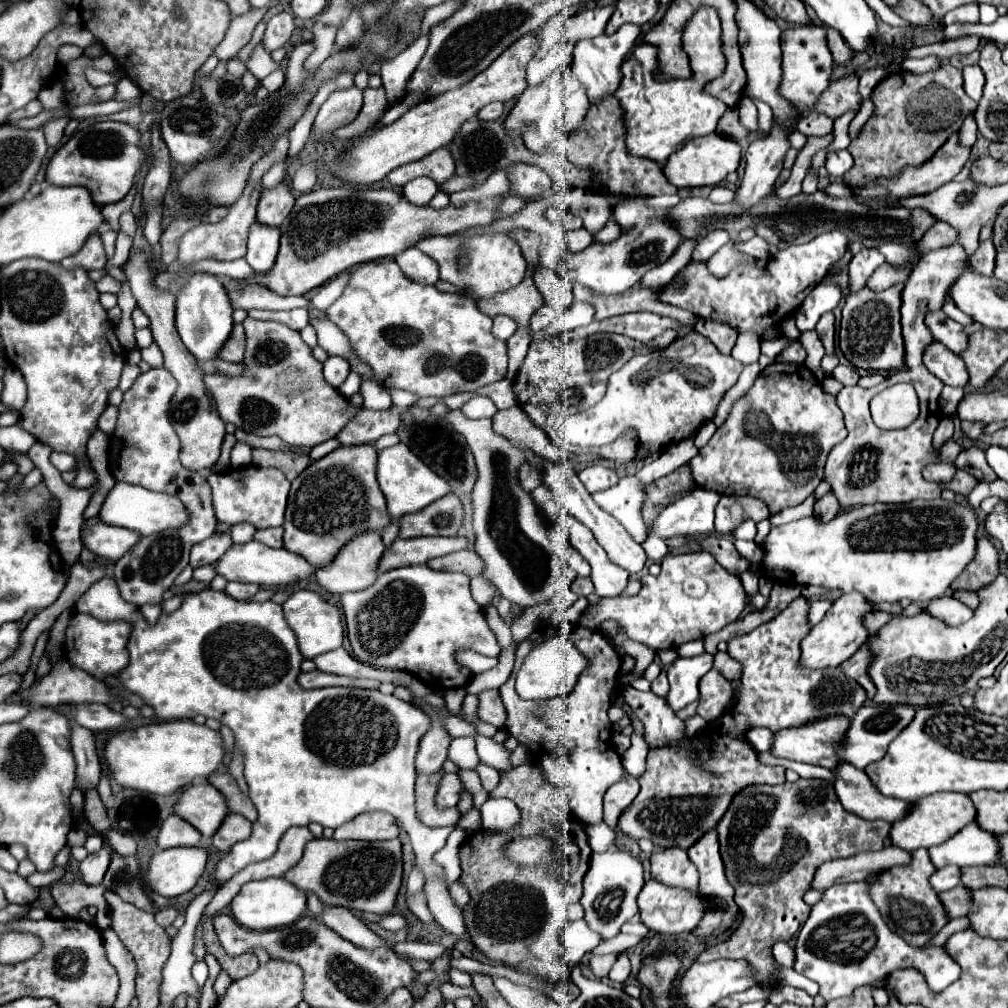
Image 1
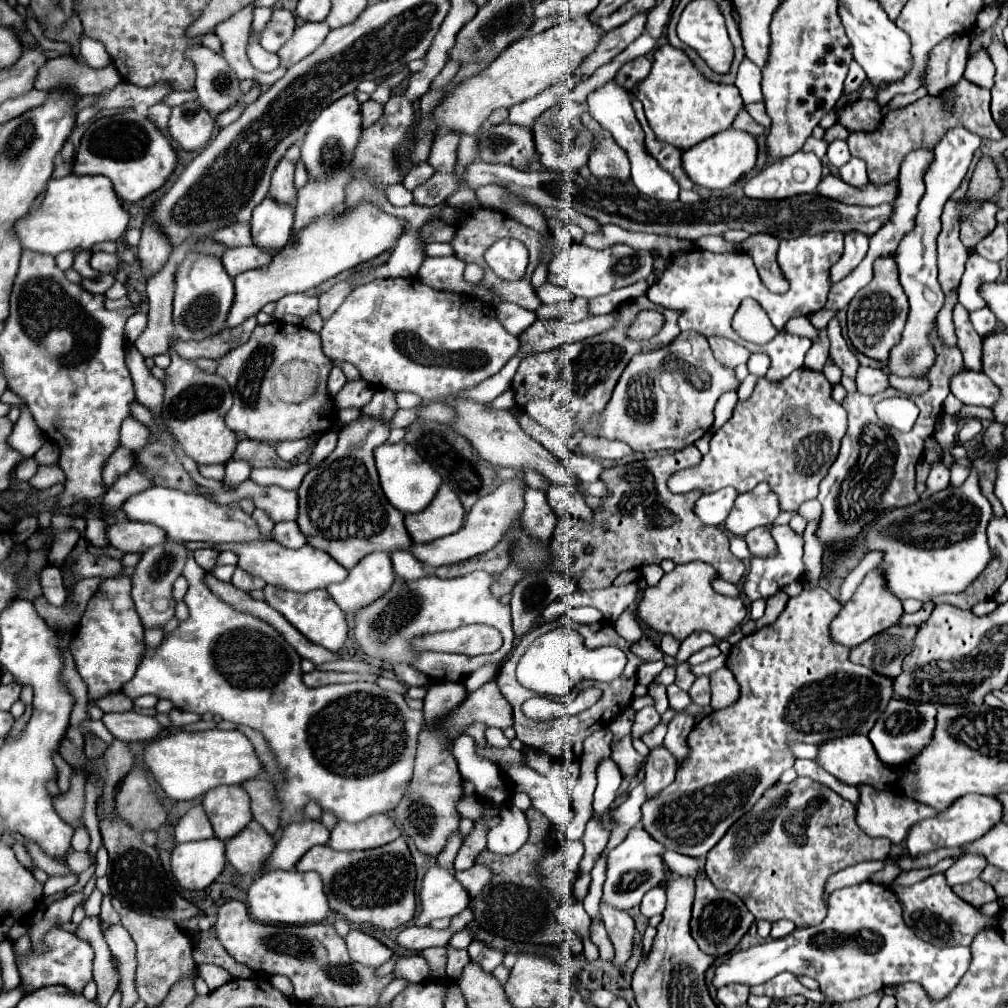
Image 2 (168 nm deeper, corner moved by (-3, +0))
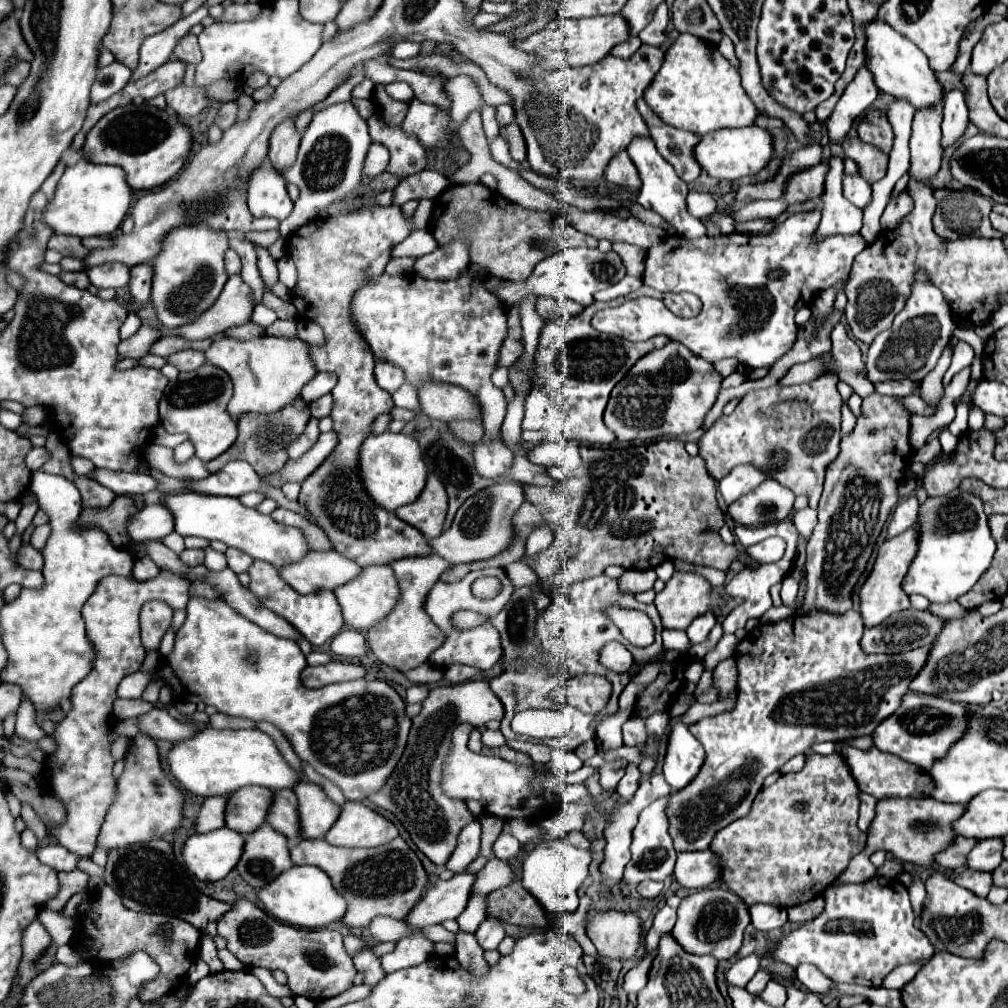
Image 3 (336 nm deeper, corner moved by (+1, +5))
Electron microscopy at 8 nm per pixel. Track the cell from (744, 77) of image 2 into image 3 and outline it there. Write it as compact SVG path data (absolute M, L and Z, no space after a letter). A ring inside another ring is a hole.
M723 34L722 39L720 39L720 43L718 43L718 51L724 55L724 57L728 57L736 67L738 67L738 59L736 59L736 55L734 55L734 47L732 47L732 41Z

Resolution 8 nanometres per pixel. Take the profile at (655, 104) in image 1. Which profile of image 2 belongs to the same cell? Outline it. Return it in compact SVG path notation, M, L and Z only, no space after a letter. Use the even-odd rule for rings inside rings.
M670 44L656 48L650 74L632 92L642 104L650 128L658 142L672 144L678 150L688 150L694 144L730 128L738 110L744 106L736 86L712 84L688 60L684 52Z

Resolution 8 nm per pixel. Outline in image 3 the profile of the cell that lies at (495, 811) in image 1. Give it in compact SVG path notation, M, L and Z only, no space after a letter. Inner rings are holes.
M502 833L494 843L494 855L502 861L512 861L518 855L518 851L520 851L518 839L514 839L512 835L506 835L506 833Z

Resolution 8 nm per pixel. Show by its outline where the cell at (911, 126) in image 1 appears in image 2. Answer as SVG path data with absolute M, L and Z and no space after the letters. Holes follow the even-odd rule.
M960 80L956 86L944 90L940 96L924 96L906 108L898 108L882 118L880 126L872 132L854 132L846 142L850 146L850 154L862 158L868 164L868 178L874 184L888 182L898 176L900 164L904 162L906 154L910 154L916 148L936 148L936 144L942 140L944 132L950 128L962 126L982 138L988 140L1000 140L1002 132L994 124L990 114L990 92L982 90L968 80Z

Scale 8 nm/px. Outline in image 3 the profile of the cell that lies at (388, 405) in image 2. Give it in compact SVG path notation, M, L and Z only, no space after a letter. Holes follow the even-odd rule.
M382 359L376 361L374 375L376 375L378 385L380 385L382 389L386 389L388 393L394 393L394 391L406 381L400 367L396 367L396 365L390 363L390 361L382 361Z

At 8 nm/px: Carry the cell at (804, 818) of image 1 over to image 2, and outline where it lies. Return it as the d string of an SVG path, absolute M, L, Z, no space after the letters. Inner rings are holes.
M796 778L790 784L774 784L752 806L750 816L742 816L732 824L724 838L708 852L706 874L720 890L730 890L742 898L758 920L790 920L796 926L820 924L826 918L828 904L824 900L824 882L830 874L866 860L886 860L892 842L886 838L866 836L854 816L854 804L838 796L828 786L810 778Z

